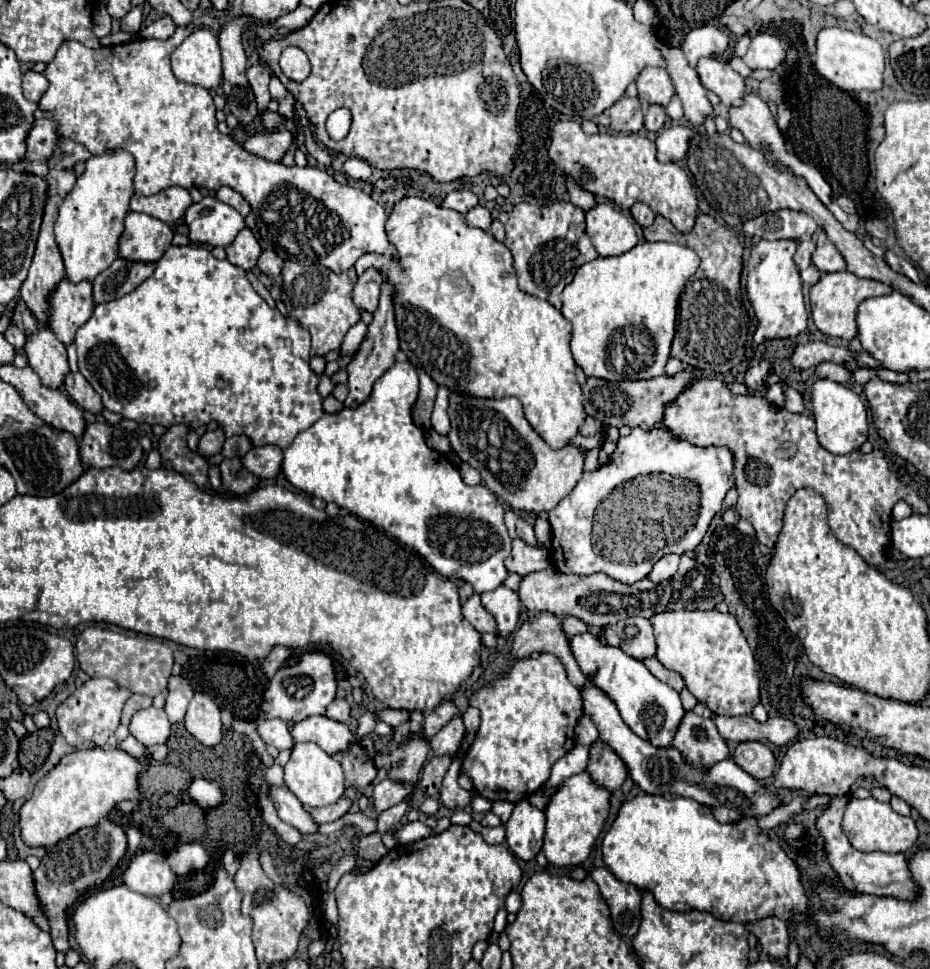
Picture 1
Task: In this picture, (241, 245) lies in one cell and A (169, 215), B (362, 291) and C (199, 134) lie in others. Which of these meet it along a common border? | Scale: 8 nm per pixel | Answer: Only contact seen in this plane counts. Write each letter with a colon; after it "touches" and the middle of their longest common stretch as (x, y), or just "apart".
A: apart
B: apart
C: touches (255, 236)

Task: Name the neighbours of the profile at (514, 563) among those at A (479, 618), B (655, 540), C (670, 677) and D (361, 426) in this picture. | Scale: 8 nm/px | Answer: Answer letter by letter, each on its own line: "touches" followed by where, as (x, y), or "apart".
A: apart
B: touches (550, 557)
C: apart
D: touches (507, 557)

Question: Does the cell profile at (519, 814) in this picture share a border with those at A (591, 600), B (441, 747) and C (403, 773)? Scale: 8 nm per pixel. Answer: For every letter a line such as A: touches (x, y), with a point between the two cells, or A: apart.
A: apart
B: apart
C: apart

